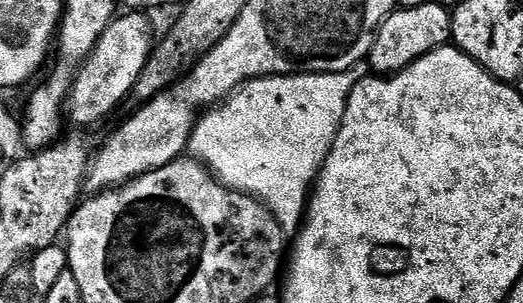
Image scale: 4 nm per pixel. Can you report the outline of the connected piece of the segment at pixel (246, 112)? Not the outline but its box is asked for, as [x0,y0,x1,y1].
[189,63,368,233]

